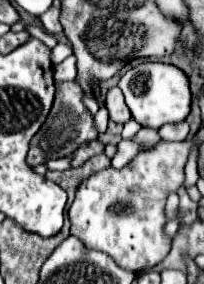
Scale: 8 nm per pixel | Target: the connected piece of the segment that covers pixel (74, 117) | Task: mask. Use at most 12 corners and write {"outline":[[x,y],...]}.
{"outline":[[78,82],[56,84],[44,126],[26,162],[72,154],[98,136],[94,116],[78,102]]}

